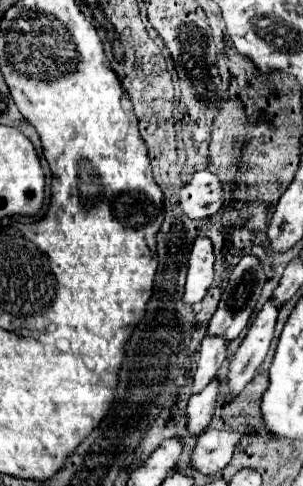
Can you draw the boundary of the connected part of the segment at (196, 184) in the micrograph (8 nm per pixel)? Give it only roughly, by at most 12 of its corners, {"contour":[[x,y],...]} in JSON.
{"contour":[[198,171],[180,189],[190,219],[222,207],[218,175]]}

